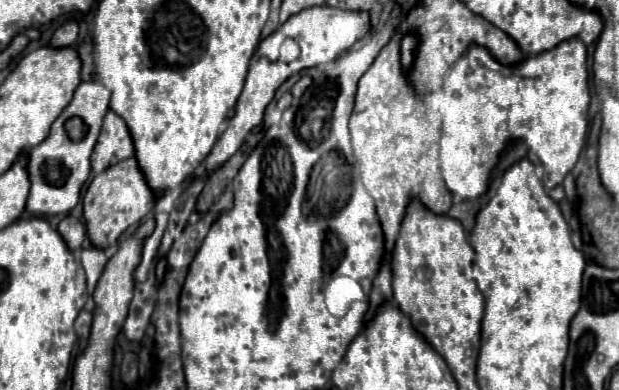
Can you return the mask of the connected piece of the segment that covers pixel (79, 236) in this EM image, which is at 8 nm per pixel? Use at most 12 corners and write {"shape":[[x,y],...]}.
{"shape":[[73,215],[59,223],[57,231],[71,251],[79,249],[85,225]]}

